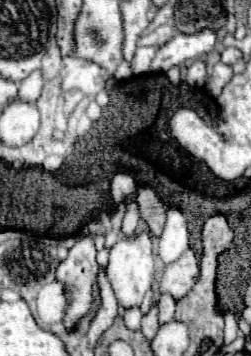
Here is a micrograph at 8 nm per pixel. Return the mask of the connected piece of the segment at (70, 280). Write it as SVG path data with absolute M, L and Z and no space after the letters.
M81 236L69 250L67 260L57 268L55 278L65 284L67 292L67 310L63 318L67 332L75 332L81 318L85 318L93 308L93 286L99 272L95 254L93 238Z

